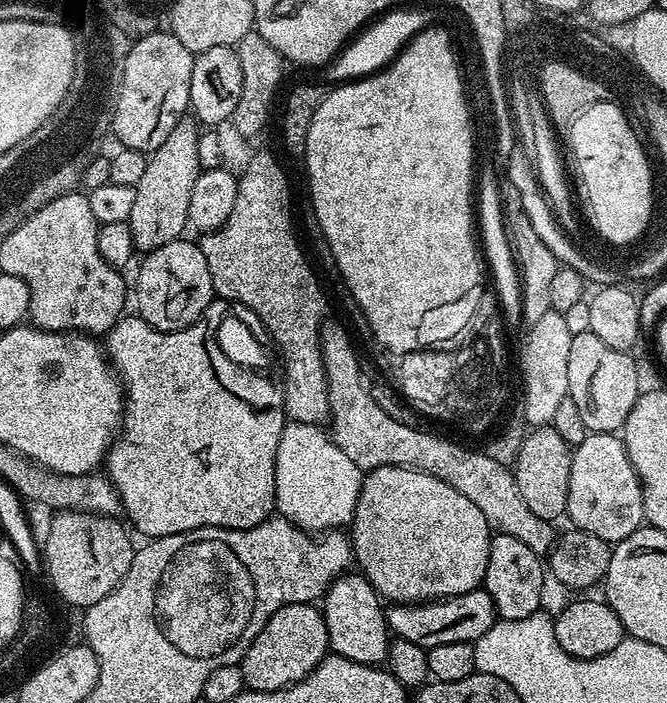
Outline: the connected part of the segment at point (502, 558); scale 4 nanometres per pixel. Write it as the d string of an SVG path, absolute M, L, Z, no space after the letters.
M510 534L493 535L490 542L490 562L486 562L486 574L484 575L483 589L490 594L490 598L496 607L496 614L502 620L517 620L518 618L530 618L530 614L541 611L544 600L544 576L546 580L546 564L526 542L518 542Z

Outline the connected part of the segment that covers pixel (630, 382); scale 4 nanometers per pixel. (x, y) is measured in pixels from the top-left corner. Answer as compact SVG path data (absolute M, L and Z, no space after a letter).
M593 332L573 336L570 342L570 362L566 362L568 395L572 396L578 406L589 433L619 433L630 410L634 410L642 385L640 372L632 358L629 353L606 346L606 342L602 342L602 338L598 338Z

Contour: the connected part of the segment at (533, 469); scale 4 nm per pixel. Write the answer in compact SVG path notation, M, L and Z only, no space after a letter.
M536 426L525 435L522 442L522 450L518 450L518 458L514 465L514 475L518 494L526 501L526 506L530 506L531 512L538 514L538 518L559 521L559 516L563 517L568 511L568 495L570 494L570 466L572 465L573 449L565 439L558 434L558 431L551 426Z

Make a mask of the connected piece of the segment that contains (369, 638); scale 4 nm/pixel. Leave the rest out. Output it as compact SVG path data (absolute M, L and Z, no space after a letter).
M362 574L339 576L322 597L322 611L326 622L328 647L342 658L350 658L359 664L380 666L387 661L390 633L388 617L382 597Z

